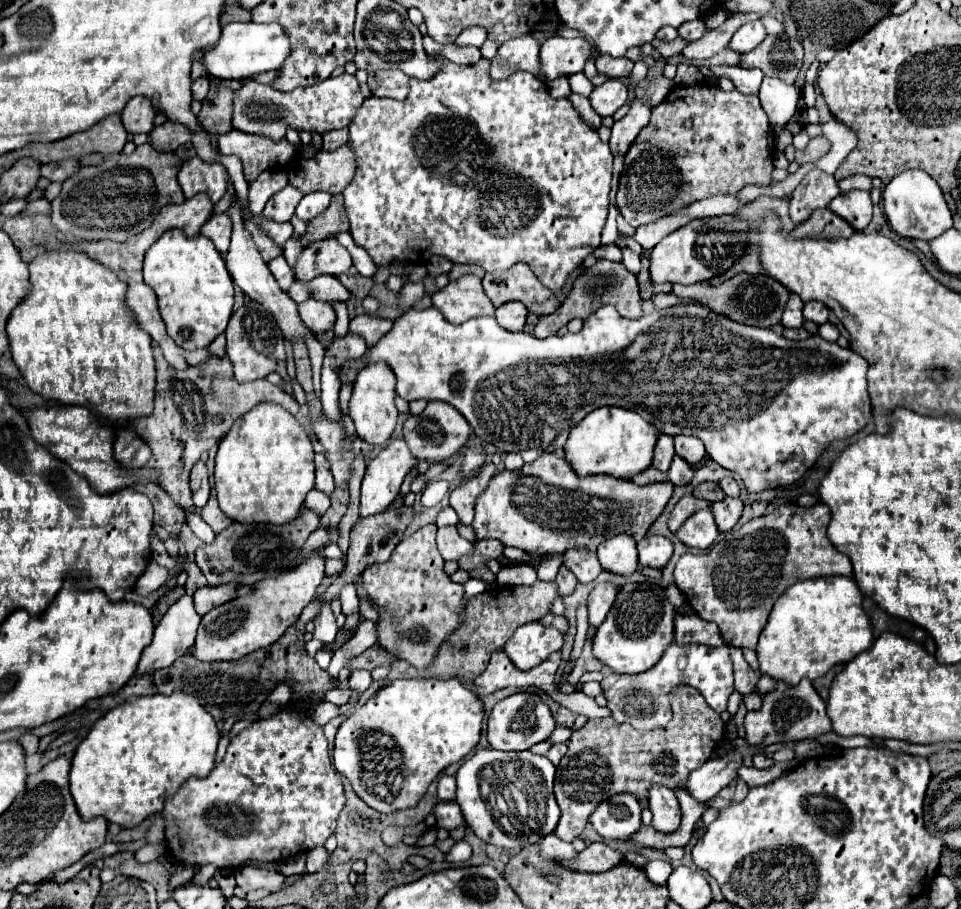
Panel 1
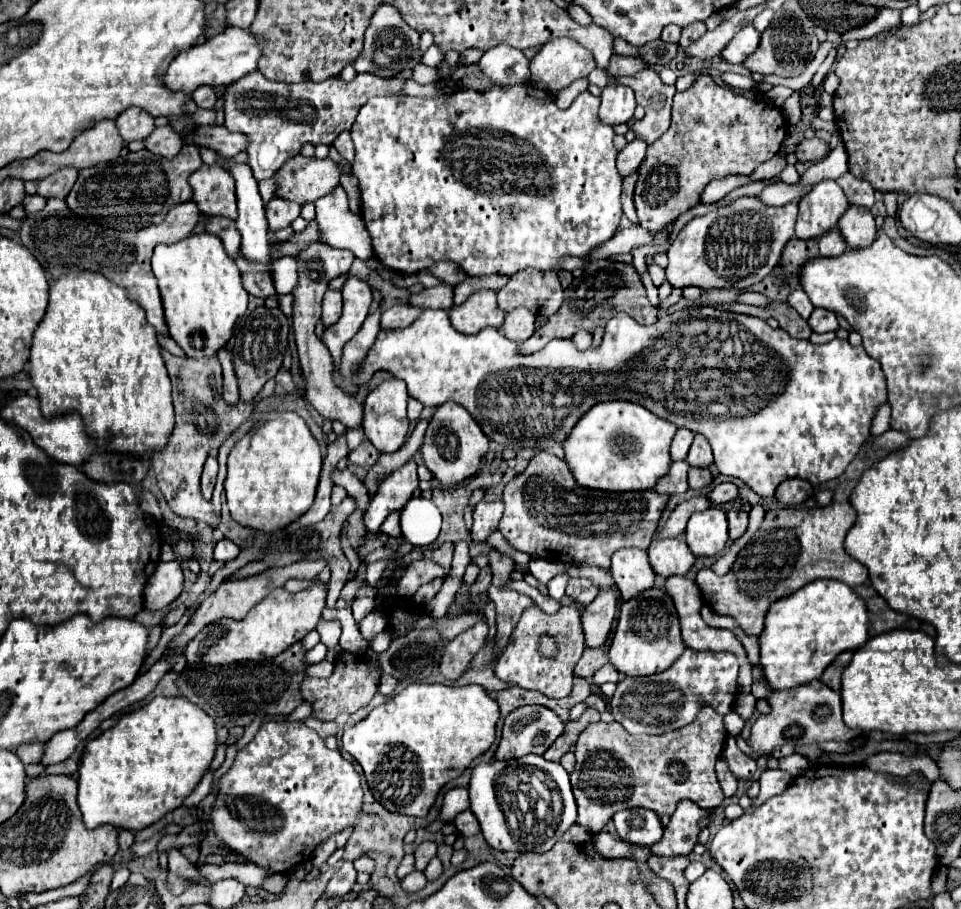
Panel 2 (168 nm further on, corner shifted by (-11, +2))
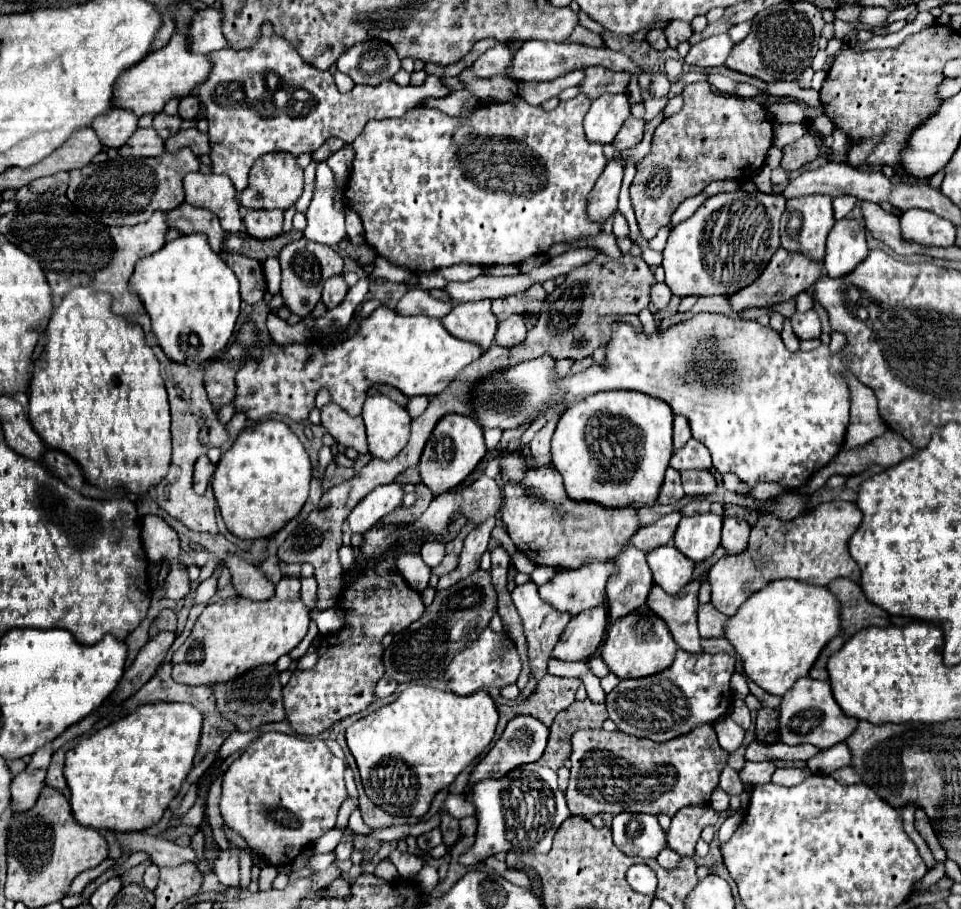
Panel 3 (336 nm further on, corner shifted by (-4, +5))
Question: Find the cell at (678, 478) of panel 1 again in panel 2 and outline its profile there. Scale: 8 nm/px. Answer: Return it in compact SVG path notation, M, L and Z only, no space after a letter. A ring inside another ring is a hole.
M690 468L688 472L688 484L692 490L700 490L704 486L708 486L712 482L712 472L706 468L706 470L696 470L696 468Z

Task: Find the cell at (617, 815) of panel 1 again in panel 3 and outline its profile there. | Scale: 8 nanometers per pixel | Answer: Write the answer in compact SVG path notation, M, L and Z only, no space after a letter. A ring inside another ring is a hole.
M617 813L611 829L615 845L627 855L657 857L657 853L667 845L665 833L655 815Z

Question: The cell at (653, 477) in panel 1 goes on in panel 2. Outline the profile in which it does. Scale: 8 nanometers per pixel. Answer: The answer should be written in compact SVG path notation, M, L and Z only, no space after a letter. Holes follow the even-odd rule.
M674 462L670 472L664 478L660 478L654 490L658 494L684 494L688 490L688 482L686 482L688 468L690 468L688 462Z

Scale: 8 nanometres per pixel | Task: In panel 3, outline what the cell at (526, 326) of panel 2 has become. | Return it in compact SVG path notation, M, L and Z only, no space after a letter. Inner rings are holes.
M511 315L509 319L501 321L495 333L495 343L501 347L515 347L525 341L527 329L523 315Z

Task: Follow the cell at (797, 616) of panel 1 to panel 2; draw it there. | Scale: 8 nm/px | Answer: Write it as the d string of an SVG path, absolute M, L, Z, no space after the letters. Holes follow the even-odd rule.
M816 580L808 586L796 590L792 596L780 598L778 602L772 602L772 608L768 608L768 614L764 618L764 632L758 636L760 646L760 666L764 672L764 678L774 690L784 688L796 688L802 686L814 678L820 678L826 666L844 650L856 650L868 642L868 610L864 606L864 600L844 582L836 580Z

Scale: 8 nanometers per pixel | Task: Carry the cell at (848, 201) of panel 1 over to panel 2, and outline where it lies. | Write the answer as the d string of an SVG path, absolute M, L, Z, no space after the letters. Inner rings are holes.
M850 206L838 222L838 230L848 250L866 248L876 240L876 222L868 208Z

